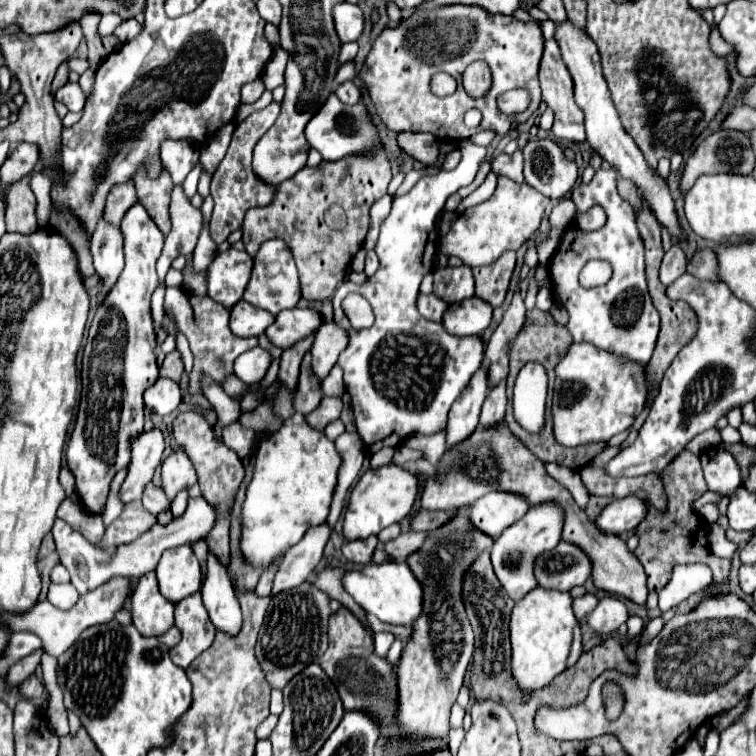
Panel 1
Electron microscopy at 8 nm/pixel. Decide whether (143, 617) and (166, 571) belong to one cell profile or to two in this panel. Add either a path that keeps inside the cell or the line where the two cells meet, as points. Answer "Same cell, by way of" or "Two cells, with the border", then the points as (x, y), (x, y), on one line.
Two cells, with the border (155, 571), (158, 579), (158, 584), (160, 587), (160, 592), (164, 595), (164, 598), (167, 598), (170, 602), (172, 602), (172, 604), (175, 605)

